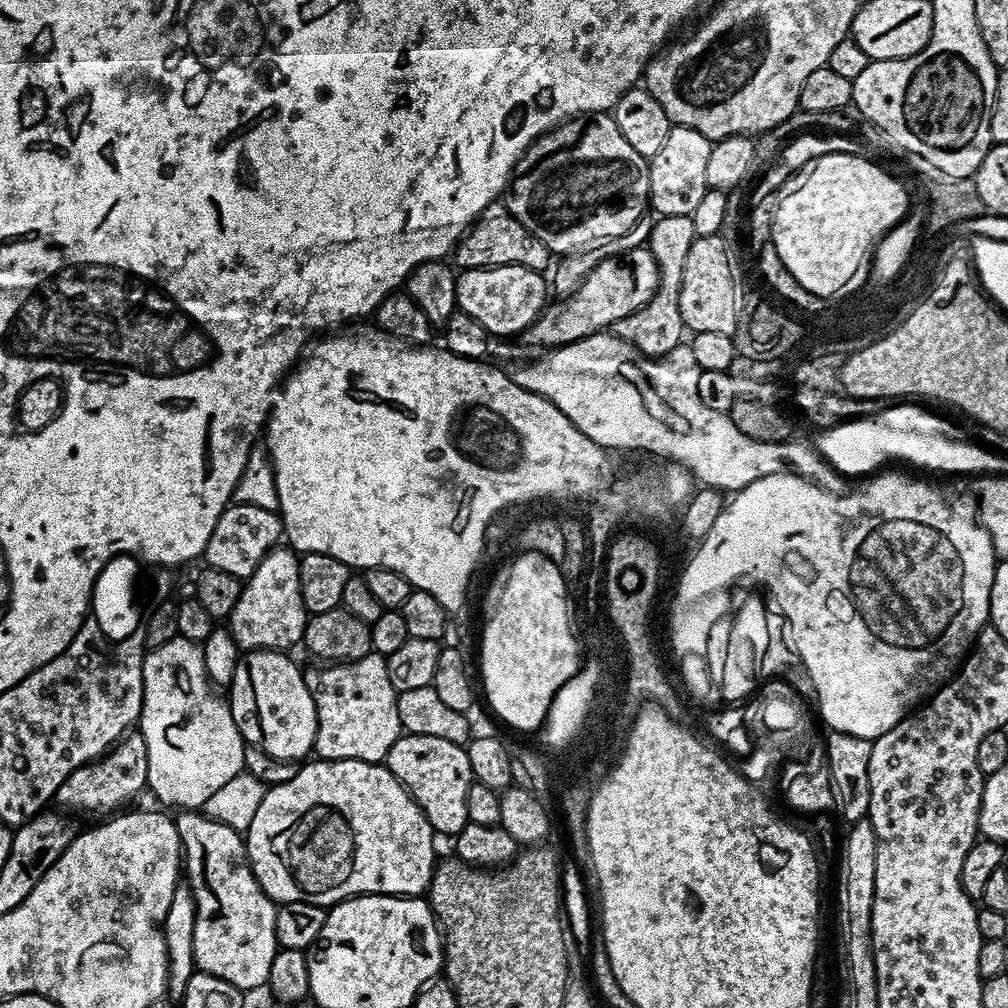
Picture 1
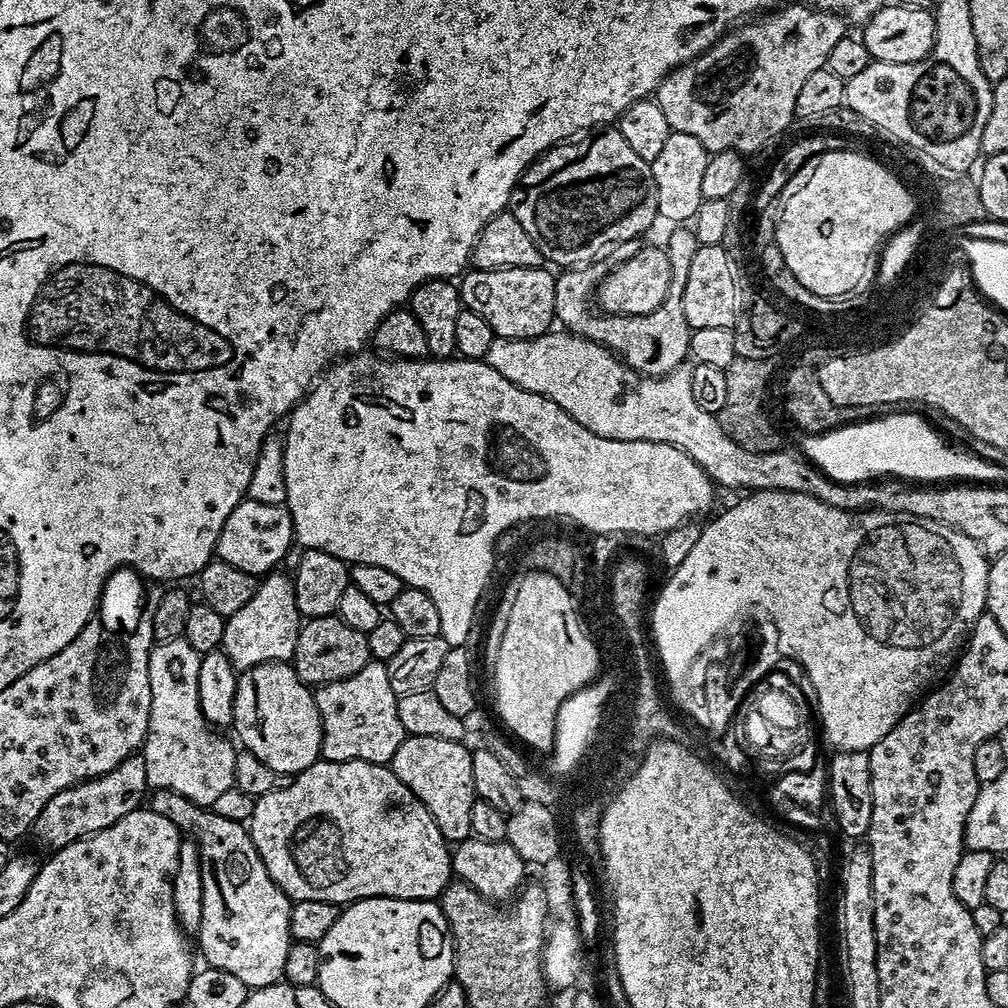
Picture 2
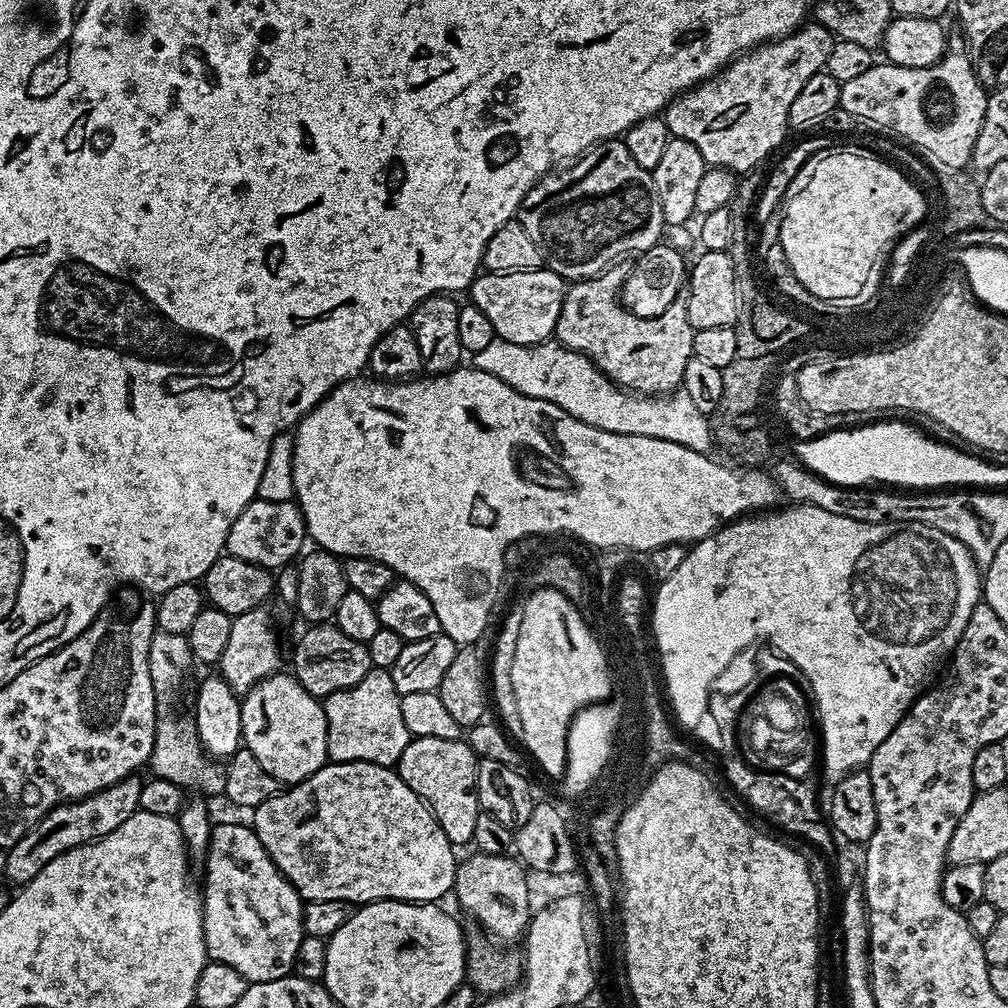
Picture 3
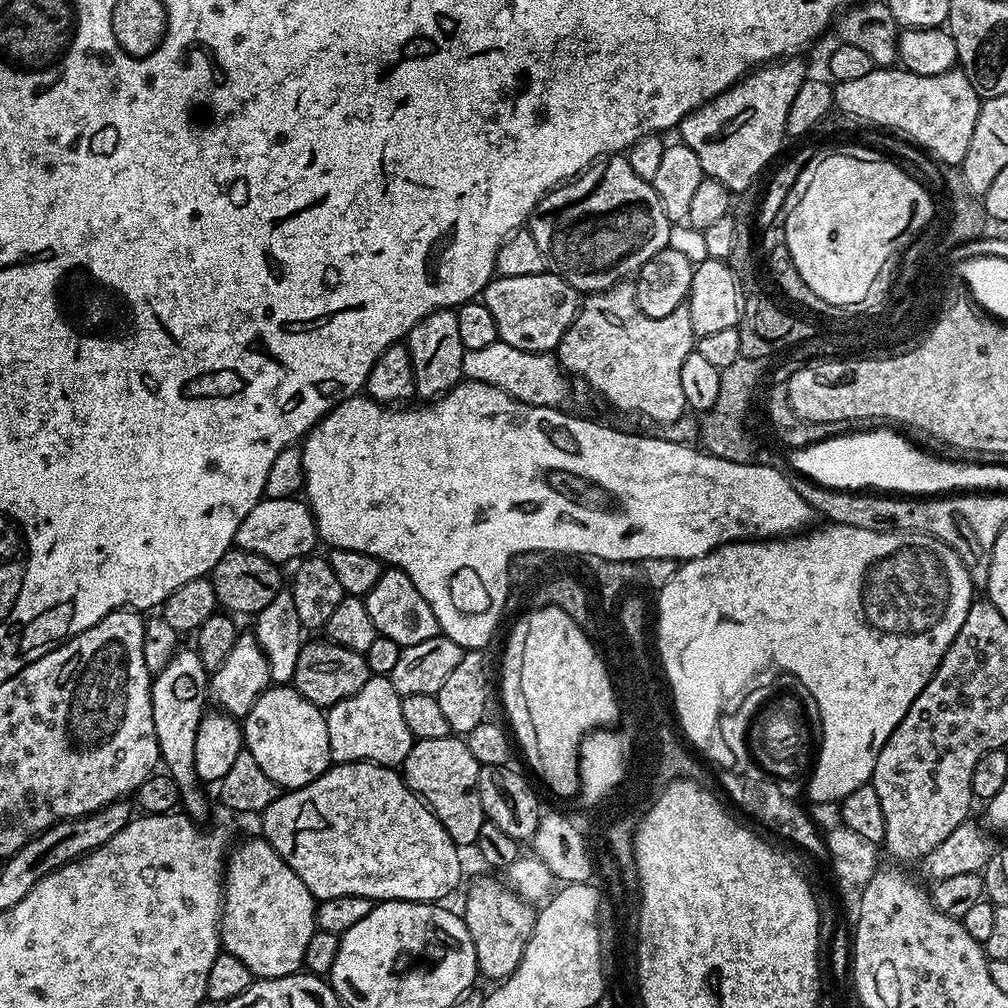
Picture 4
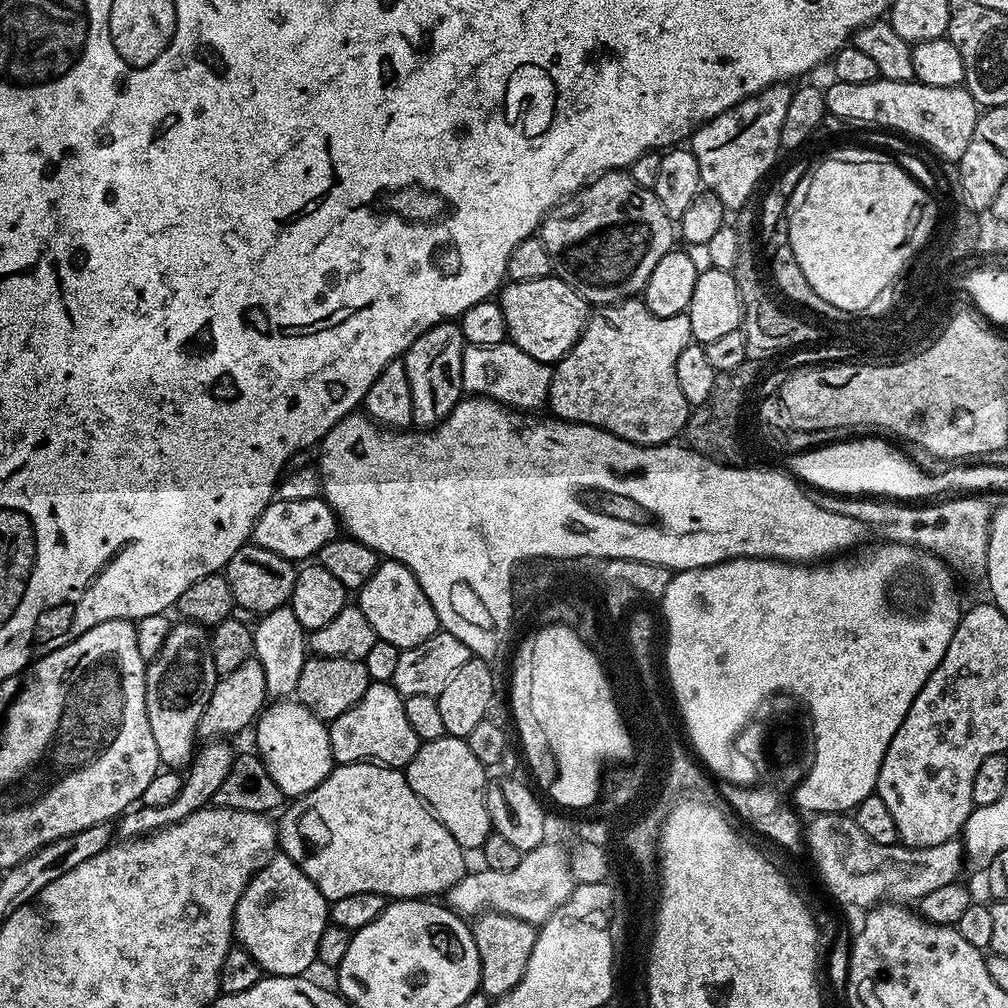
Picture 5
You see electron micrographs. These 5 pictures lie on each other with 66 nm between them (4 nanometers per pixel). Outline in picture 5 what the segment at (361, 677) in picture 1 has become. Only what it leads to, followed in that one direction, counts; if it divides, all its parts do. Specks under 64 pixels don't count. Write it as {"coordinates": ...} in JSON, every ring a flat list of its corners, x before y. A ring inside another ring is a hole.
{"coordinates":[[390,682,369,683,366,694,328,724,332,759,336,764,385,764,388,768,403,770,420,748,422,741,406,722,404,697]]}

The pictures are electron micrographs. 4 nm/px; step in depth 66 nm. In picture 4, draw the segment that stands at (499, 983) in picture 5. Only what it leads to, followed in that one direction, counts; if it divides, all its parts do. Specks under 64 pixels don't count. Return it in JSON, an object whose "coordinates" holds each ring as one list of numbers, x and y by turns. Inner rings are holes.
{"coordinates":[[484,876,469,886,462,919,476,947,476,967,483,979,485,976,496,980,492,982,503,982,518,970,518,962,522,962,522,954,526,954,526,942,530,942,530,934,534,934,536,913,537,909,521,900,503,879]]}

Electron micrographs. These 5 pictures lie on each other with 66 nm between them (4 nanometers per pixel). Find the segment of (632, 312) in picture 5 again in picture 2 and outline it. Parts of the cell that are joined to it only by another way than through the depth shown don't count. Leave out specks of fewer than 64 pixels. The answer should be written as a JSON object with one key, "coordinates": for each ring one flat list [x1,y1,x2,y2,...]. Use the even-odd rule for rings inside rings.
{"coordinates":[[676,226,672,233,668,236,668,244,666,243,666,251,668,257,670,258,670,268,672,270,671,286,672,289,668,292,668,297,664,299,664,304,658,310,654,310,650,314,645,316,610,316,607,314,595,314,596,316,588,316,588,300,590,304,590,297,594,292,594,284,588,281,588,271,589,269,584,266,577,266,575,268,570,268,561,271,559,275,556,276,556,297,554,298,554,306,556,307,555,319,558,321,559,327,561,329,567,330,574,336,583,336,586,340,592,340,595,344,601,344,604,348,609,348,612,352,616,353,621,360,624,361,628,367,635,370,635,372,640,373,642,376,665,376,666,373,674,371,674,369,681,367,689,359,690,353,688,351,688,343,692,337,691,331,689,329,688,323,686,322,686,310,682,310,682,294,684,293,684,287,686,286,686,277,690,275,690,261,694,259,694,254,700,248,701,244,696,241,696,233,691,227,688,226]]}

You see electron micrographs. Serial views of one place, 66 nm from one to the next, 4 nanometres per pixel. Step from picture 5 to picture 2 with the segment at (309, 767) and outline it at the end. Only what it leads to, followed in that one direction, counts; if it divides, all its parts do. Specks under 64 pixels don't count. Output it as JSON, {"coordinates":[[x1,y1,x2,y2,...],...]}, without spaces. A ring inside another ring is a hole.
{"coordinates":[[291,663,259,664,237,675,231,727,236,728,235,739,250,754,254,754,258,762,266,762,270,770,281,772,284,776,293,777,321,759,322,730,320,715,316,709,316,697,313,689,298,678,296,669]]}

